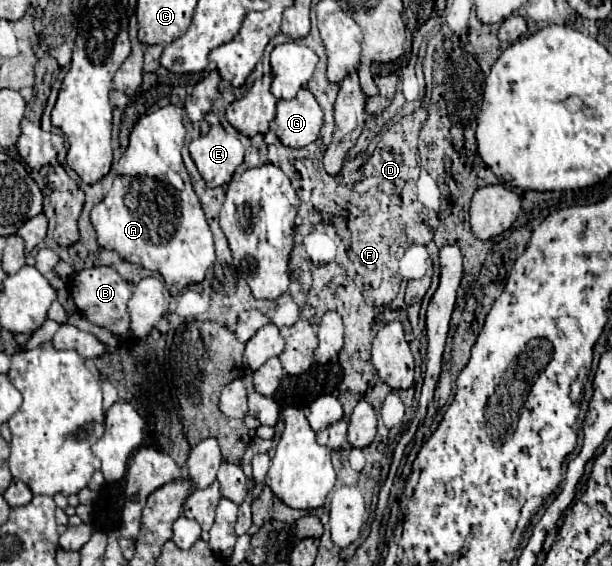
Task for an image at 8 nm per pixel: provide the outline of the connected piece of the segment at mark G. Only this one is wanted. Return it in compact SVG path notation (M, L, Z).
M302 88L294 100L278 100L272 130L284 146L302 148L318 138L322 124L322 108L314 94Z

